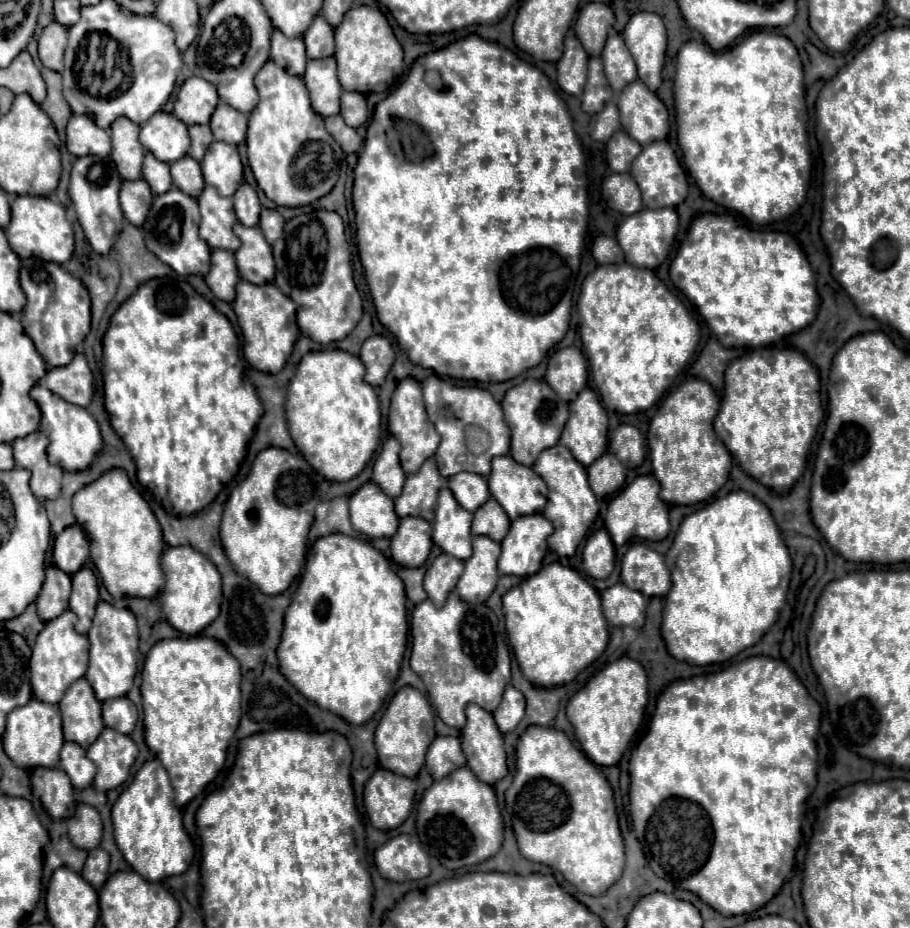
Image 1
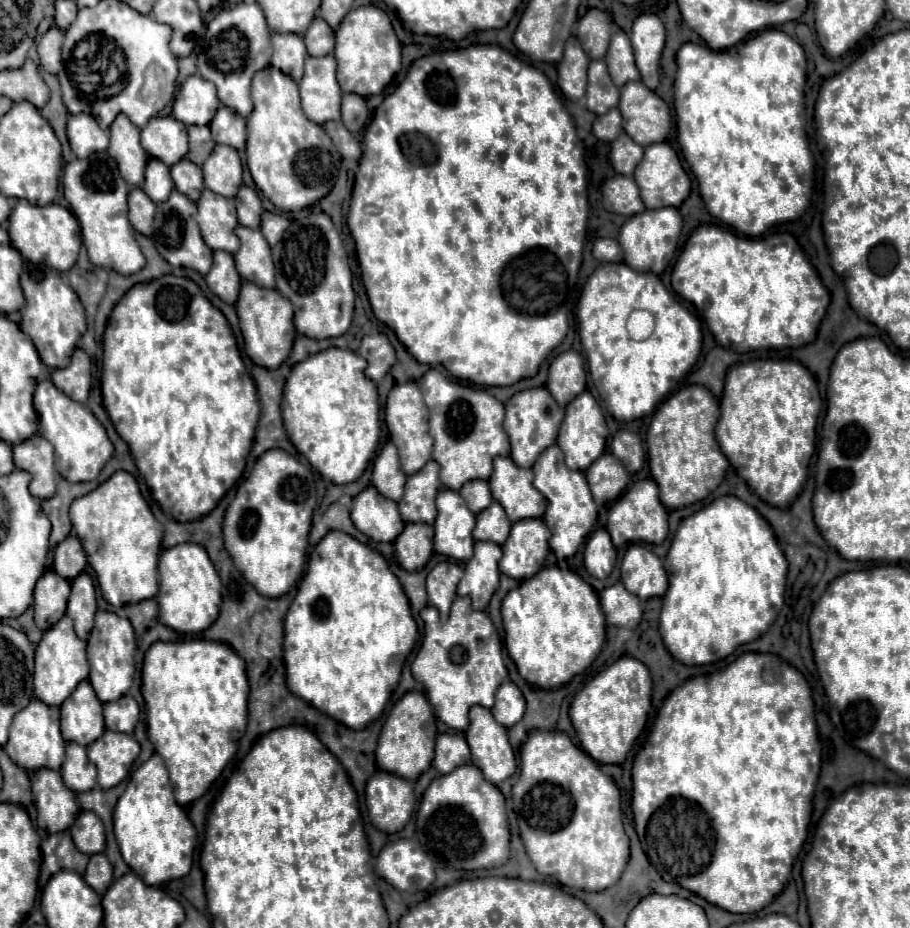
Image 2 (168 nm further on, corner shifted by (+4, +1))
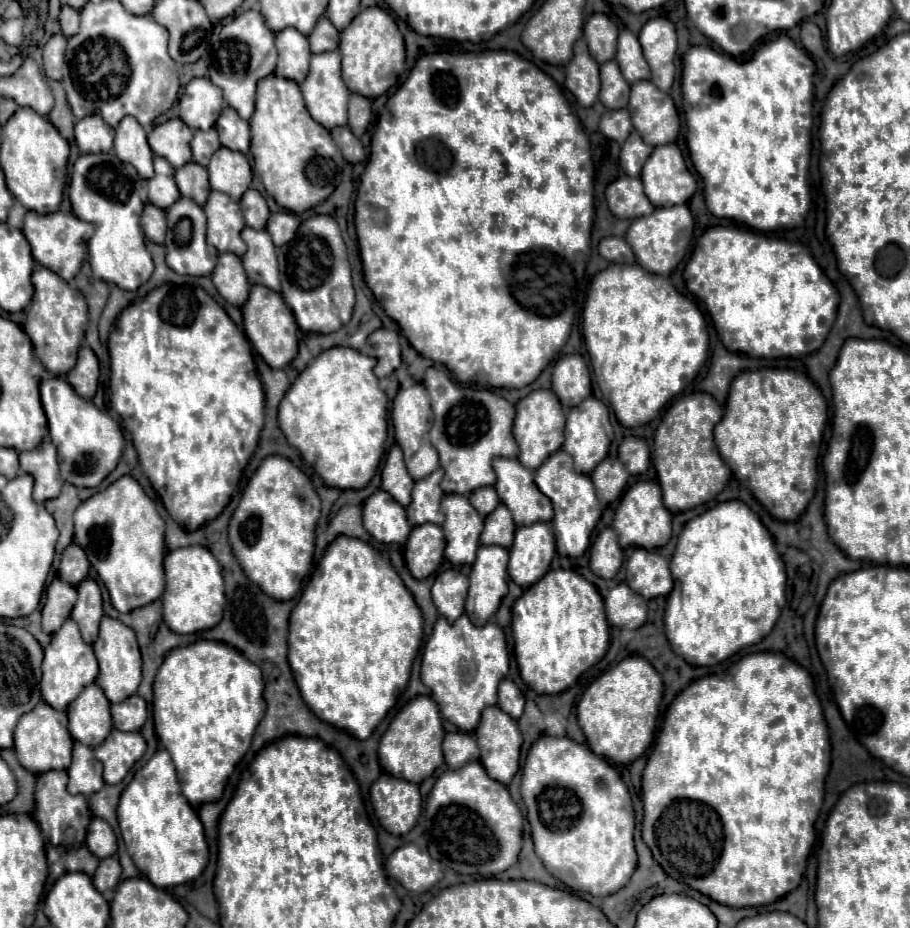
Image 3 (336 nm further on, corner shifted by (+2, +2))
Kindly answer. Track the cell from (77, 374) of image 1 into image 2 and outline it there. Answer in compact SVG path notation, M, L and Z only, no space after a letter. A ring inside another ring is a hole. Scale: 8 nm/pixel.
M75 349L69 367L53 371L51 379L73 401L87 403L89 389L91 389L91 361L89 361L87 353L83 349Z

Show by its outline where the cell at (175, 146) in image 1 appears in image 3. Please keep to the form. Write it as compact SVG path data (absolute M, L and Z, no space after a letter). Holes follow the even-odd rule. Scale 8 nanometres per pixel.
M171 118L163 124L157 124L149 134L149 146L157 156L163 156L171 162L171 166L179 168L191 160L189 142L193 138L193 130L179 118Z

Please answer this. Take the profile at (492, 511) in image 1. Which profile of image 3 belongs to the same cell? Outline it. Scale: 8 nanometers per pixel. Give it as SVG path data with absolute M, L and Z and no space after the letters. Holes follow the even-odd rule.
M499 504L485 518L485 526L483 526L483 534L481 534L481 544L495 544L495 546L509 548L511 542L513 542L513 534L515 534L515 522L511 518L511 512L507 510L507 506Z

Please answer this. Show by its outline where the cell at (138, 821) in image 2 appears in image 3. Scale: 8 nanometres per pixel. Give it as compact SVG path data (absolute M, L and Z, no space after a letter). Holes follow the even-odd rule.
M159 750L123 790L117 808L119 828L139 872L159 888L195 880L209 860L203 824L181 794L175 766L167 750Z

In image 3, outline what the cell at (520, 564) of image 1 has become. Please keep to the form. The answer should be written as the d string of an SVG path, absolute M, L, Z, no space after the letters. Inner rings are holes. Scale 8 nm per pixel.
M549 522L519 526L509 548L509 576L521 588L529 588L549 570L553 554L555 536Z

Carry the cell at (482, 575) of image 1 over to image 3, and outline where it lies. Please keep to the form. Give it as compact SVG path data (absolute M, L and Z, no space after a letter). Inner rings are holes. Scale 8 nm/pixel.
M481 546L469 574L465 614L475 626L485 626L507 594L509 550L501 546Z

